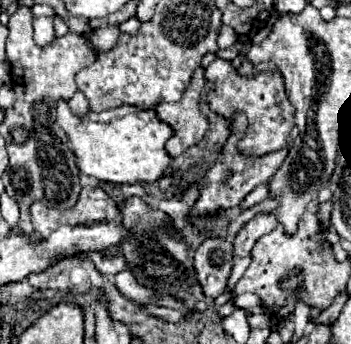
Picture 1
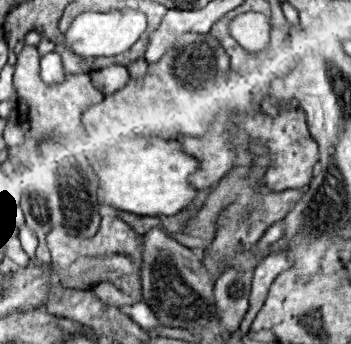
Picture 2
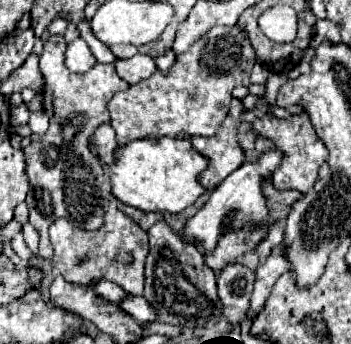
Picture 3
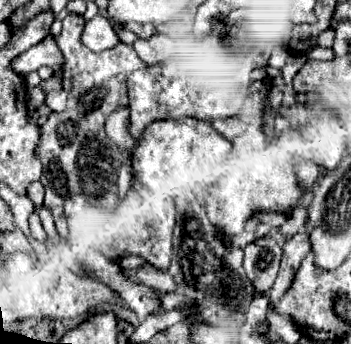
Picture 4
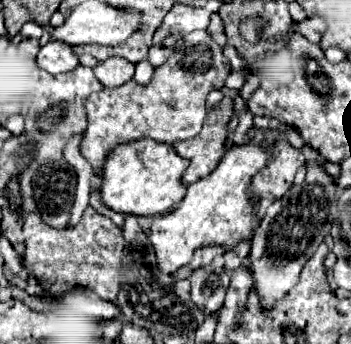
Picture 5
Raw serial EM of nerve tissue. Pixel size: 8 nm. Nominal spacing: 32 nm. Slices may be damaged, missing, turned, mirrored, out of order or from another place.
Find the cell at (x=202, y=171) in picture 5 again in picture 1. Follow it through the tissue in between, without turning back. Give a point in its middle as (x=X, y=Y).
(x=188, y=125)

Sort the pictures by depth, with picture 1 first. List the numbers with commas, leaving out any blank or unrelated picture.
1, 2, 3, 4, 5

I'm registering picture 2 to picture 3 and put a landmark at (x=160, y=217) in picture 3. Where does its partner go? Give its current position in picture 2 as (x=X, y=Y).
(x=157, y=220)

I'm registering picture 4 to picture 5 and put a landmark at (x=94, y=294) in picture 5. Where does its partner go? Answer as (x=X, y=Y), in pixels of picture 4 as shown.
(x=149, y=265)

